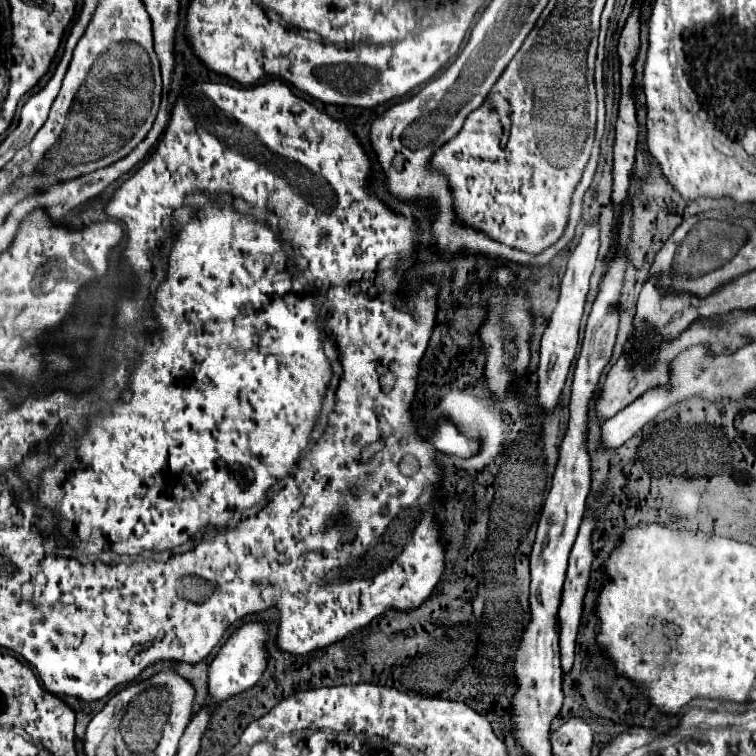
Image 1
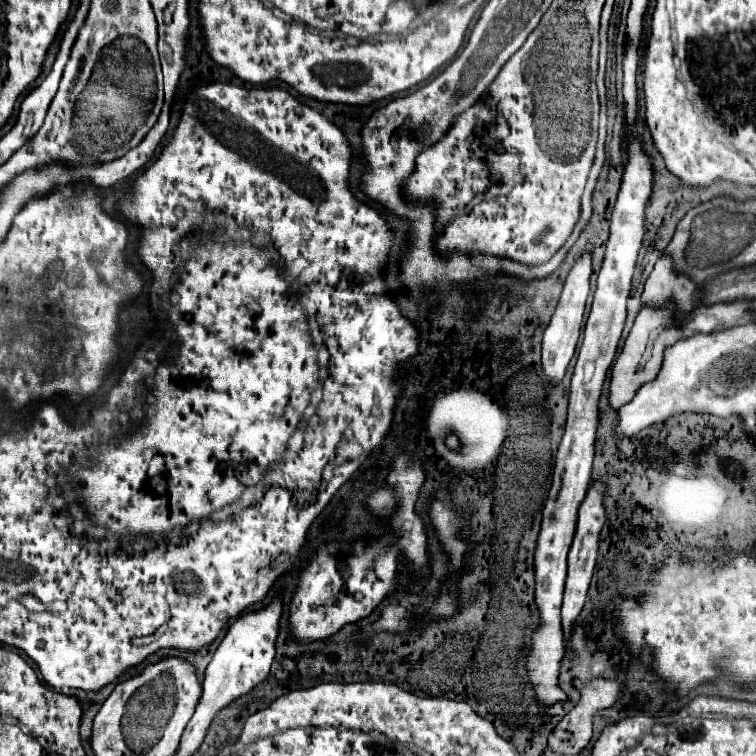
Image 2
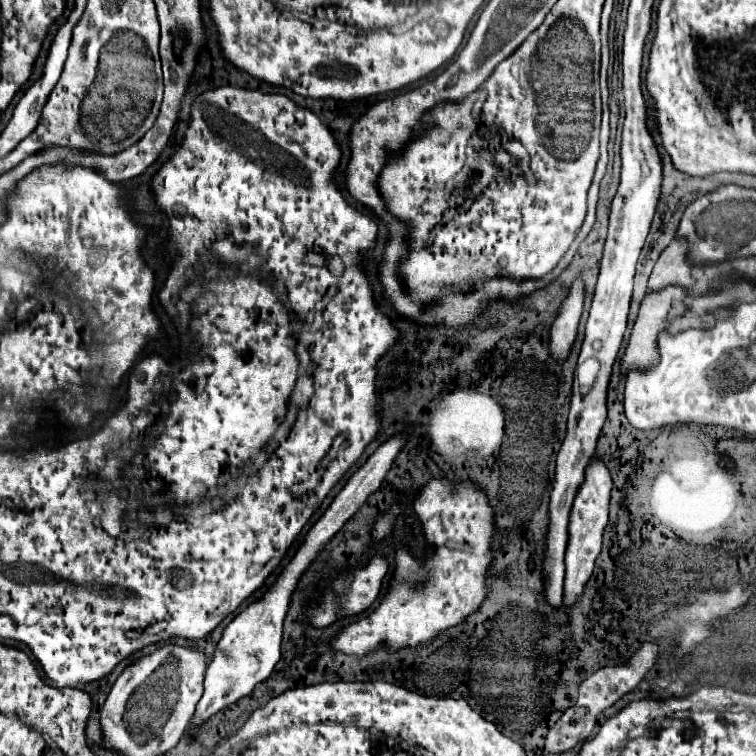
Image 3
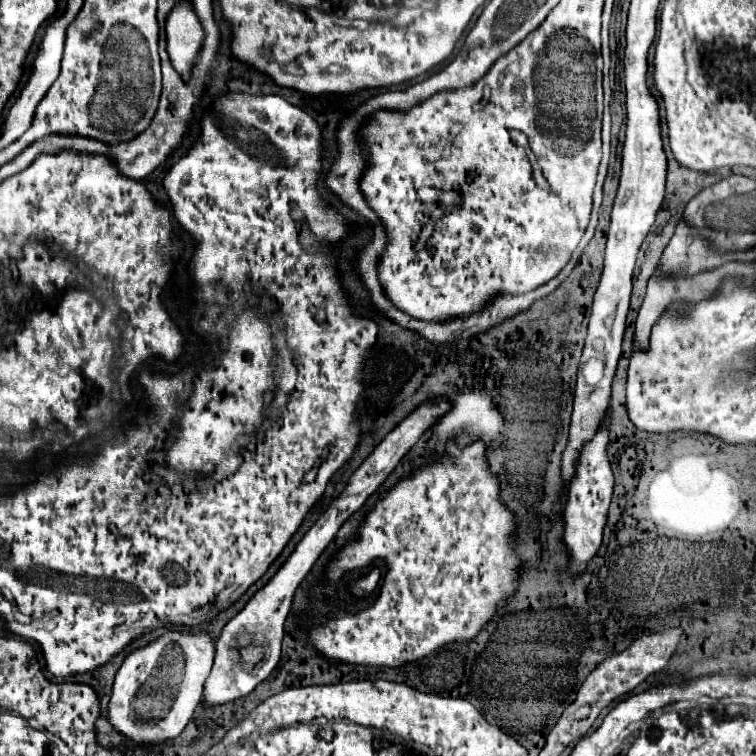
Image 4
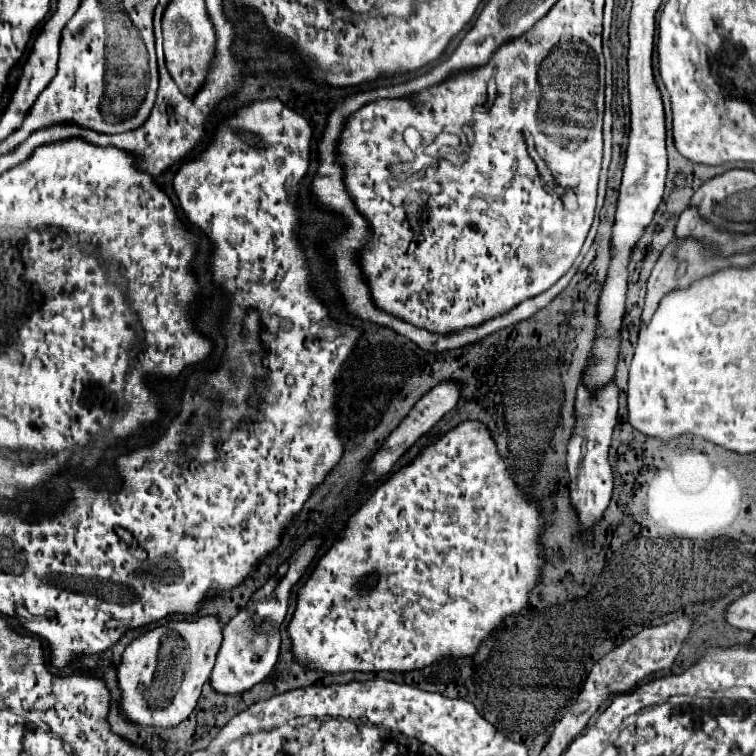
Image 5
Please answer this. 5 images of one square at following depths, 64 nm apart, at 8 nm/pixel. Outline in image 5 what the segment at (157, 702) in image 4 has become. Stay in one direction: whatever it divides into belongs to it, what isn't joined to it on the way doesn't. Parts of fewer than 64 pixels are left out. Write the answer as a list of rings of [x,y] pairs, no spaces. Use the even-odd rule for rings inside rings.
[[[214,616],[196,622],[164,622],[164,626],[132,640],[118,668],[118,686],[122,690],[118,712],[140,728],[174,728],[184,722],[196,708],[202,686],[210,678],[220,644],[222,624]]]

